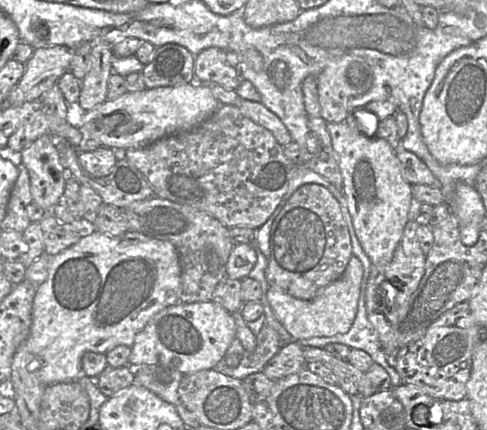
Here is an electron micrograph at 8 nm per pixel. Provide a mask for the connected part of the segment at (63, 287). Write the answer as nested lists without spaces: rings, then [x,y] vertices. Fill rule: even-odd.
[[[94,231],[88,236],[83,236],[80,240],[61,251],[57,255],[50,257],[50,266],[48,277],[45,282],[37,288],[32,307],[32,323],[29,336],[25,340],[28,351],[34,354],[40,364],[39,379],[46,386],[69,383],[77,381],[86,376],[82,373],[82,357],[87,352],[107,354],[117,346],[124,345],[131,347],[134,344],[136,336],[144,329],[149,320],[162,309],[175,305],[179,302],[179,290],[181,285],[181,267],[178,252],[175,246],[167,241],[146,236],[140,232],[127,231],[120,236],[112,236]]]

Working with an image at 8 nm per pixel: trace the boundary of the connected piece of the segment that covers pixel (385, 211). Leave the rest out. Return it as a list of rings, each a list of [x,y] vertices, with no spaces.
[[[327,122],[326,127],[342,174],[342,191],[356,236],[372,265],[388,264],[408,222],[412,185],[402,177],[396,151],[386,140],[356,134],[345,122]]]

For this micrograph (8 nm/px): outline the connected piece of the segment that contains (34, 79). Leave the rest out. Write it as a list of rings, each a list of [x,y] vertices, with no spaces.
[[[65,46],[34,49],[25,63],[24,74],[8,94],[2,108],[37,101],[69,71],[73,55],[74,50]]]

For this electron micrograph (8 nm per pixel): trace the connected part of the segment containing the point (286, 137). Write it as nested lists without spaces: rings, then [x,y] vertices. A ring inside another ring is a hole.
[[[239,97],[234,105],[244,116],[269,130],[274,135],[277,142],[282,146],[292,141],[288,129],[280,118],[261,102],[249,101]]]

